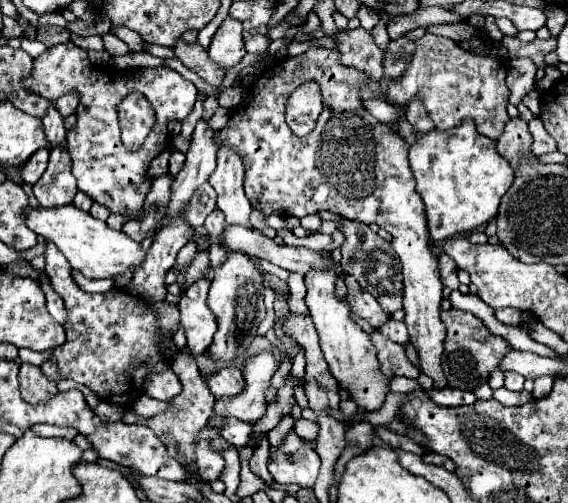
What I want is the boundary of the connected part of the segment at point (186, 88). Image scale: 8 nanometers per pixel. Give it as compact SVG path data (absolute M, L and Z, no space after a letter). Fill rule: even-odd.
M72 41L48 47L38 59L34 59L32 73L24 79L26 89L46 97L58 99L70 91L80 93L80 105L76 109L78 121L72 131L68 131L68 151L74 161L72 173L78 179L78 189L84 191L92 201L98 201L110 213L138 215L142 211L144 197L150 189L150 179L146 179L146 169L150 161L164 149L164 143L154 143L154 127L146 137L140 151L124 149L120 141L118 127L118 105L124 97L138 91L142 93L156 111L156 125L164 127L166 121L184 121L194 109L198 91L194 83L186 81L180 73L168 67L156 69L132 69L120 71L110 65L92 65L86 49L76 47ZM130 209L130 211L126 211Z

